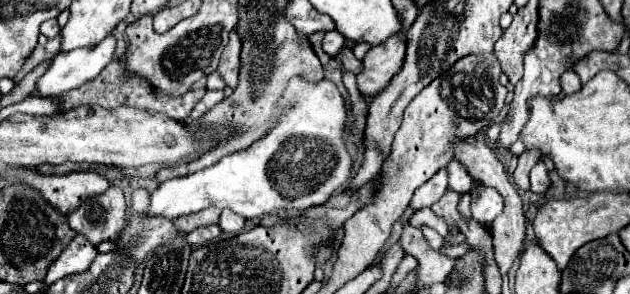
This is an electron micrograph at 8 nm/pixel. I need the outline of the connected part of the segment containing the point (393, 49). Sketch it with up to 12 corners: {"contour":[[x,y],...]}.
{"contour":[[391,36],[363,58],[357,86],[377,96],[405,62],[405,36]]}

